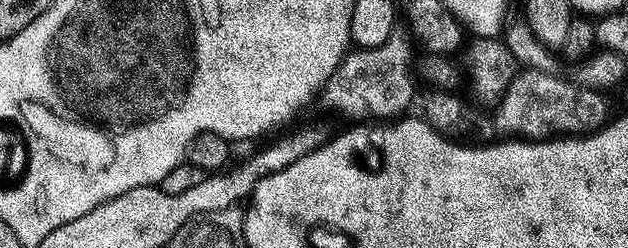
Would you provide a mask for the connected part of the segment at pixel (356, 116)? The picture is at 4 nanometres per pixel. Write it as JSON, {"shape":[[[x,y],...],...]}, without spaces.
{"shape":[[[395,27],[394,33],[375,48],[354,50],[347,55],[338,68],[332,81],[334,104],[346,116],[354,120],[370,119],[370,122],[390,122],[401,117],[402,112],[411,107],[416,95],[416,56],[414,60],[415,41],[411,33]]]}

